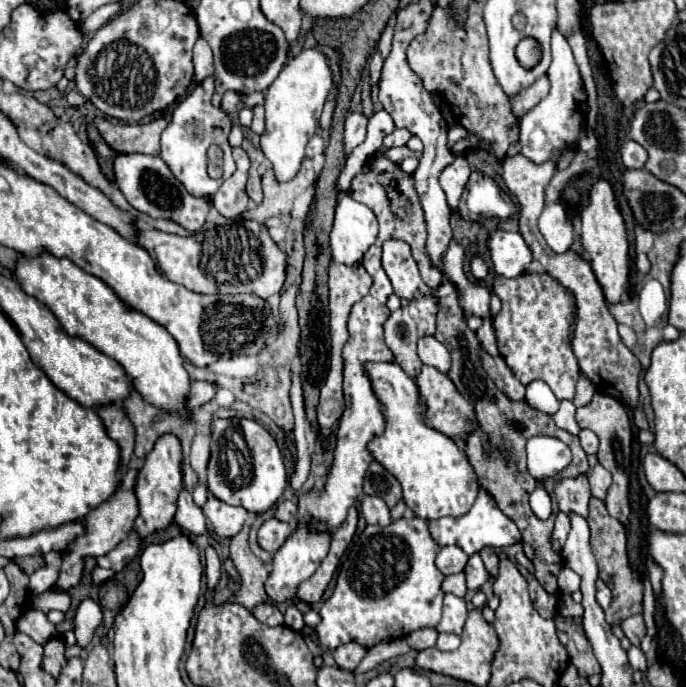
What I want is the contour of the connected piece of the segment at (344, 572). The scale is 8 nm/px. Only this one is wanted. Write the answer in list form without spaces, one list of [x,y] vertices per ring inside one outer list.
[[[417,515],[401,517],[393,521],[389,527],[367,525],[361,537],[343,555],[335,591],[319,611],[321,623],[315,627],[319,645],[323,649],[333,651],[343,643],[355,641],[365,649],[369,649],[387,637],[405,637],[421,627],[435,627],[441,619],[441,605],[443,605],[441,583],[445,579],[445,575],[435,567],[435,557],[439,549],[441,547],[429,535],[427,519],[421,519]]]

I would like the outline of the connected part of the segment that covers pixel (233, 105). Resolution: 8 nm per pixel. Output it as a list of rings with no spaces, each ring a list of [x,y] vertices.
[[[227,91],[225,95],[223,95],[223,101],[221,101],[221,109],[225,111],[225,113],[231,113],[231,111],[235,111],[237,109],[237,105],[241,103],[241,95],[237,95],[235,91]]]

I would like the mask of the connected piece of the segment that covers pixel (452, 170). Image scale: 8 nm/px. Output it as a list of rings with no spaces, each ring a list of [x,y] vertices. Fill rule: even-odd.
[[[455,155],[453,163],[449,163],[449,167],[445,167],[445,171],[441,171],[441,189],[445,191],[447,203],[453,211],[457,209],[457,203],[467,185],[469,173],[471,173],[469,163],[463,155]]]

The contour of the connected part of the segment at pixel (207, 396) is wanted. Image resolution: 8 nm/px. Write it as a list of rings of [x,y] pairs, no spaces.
[[[193,381],[191,389],[189,389],[189,395],[187,395],[187,403],[185,403],[187,411],[193,411],[193,409],[205,405],[207,401],[211,401],[213,395],[215,395],[215,391],[217,391],[217,385],[213,385],[213,383]]]

